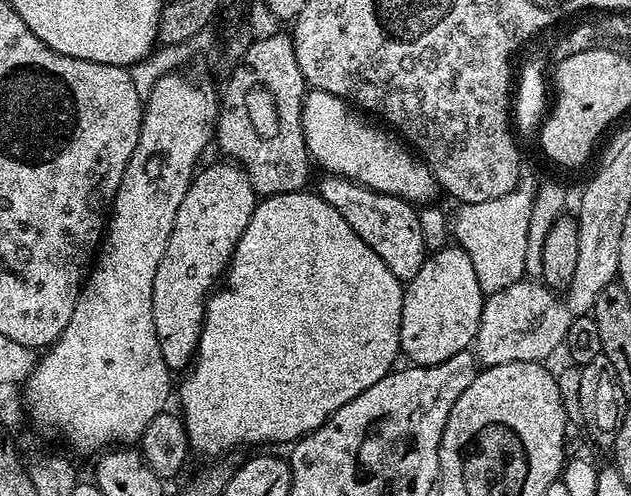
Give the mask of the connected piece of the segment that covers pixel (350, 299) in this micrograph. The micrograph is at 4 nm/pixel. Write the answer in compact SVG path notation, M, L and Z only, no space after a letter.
M311 190L295 191L294 193L278 193L261 198L256 204L254 213L250 217L250 225L242 233L238 245L234 249L232 258L228 264L228 270L222 279L222 286L213 290L207 300L204 309L204 324L200 330L200 340L194 352L196 368L189 373L188 379L179 380L178 399L180 395L180 411L184 431L188 434L188 446L193 452L200 455L224 455L243 443L285 443L291 445L304 435L310 435L317 431L329 417L342 405L354 401L358 393L370 389L382 377L397 366L396 355L401 354L400 350L400 326L402 325L402 305L404 304L404 287L402 280L394 277L390 269L346 225L342 213L334 209L318 193L311 195Z

